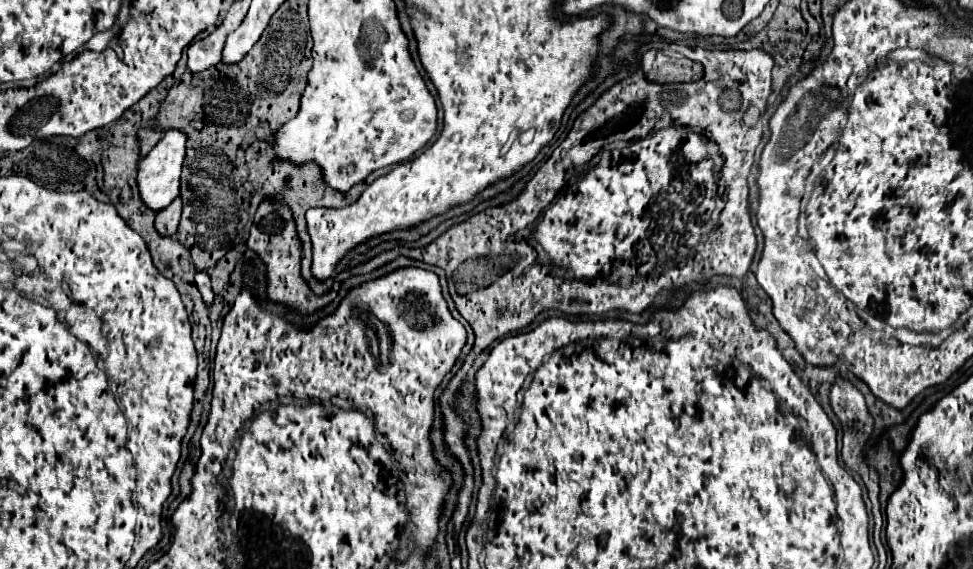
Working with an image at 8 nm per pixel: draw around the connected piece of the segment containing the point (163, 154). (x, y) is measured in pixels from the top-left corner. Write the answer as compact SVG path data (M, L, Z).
M168 130L162 136L162 140L150 150L150 154L138 164L136 184L138 184L138 192L146 208L160 212L162 208L170 206L172 200L178 196L184 152L186 152L186 134L182 134L180 130Z

